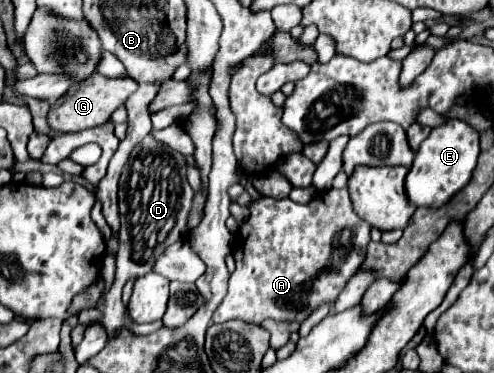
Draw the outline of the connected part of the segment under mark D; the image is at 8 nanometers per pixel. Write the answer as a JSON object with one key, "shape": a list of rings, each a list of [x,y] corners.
{"shape":[[[147,135],[137,147],[133,147],[129,155],[129,165],[123,167],[119,177],[119,215],[121,215],[121,229],[119,229],[119,251],[117,251],[117,273],[115,281],[105,293],[95,309],[101,311],[97,323],[105,329],[107,339],[113,339],[119,329],[123,329],[125,319],[125,305],[121,301],[121,289],[127,279],[143,277],[153,269],[153,261],[175,241],[185,235],[187,215],[191,209],[193,191],[185,177],[185,157],[167,145],[155,141]]]}

